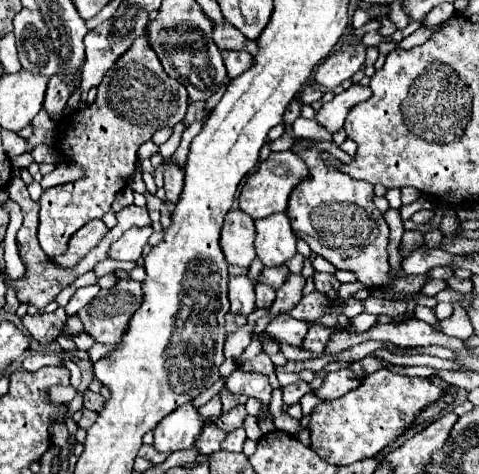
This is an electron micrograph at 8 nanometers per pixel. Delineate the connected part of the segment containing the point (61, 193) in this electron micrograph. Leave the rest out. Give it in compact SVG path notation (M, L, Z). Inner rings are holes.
M144 36L136 38L136 44L132 44L132 48L114 64L112 72L104 76L102 84L98 86L96 102L88 110L78 112L62 132L58 144L60 150L66 158L86 170L86 178L74 184L48 188L38 200L38 240L48 258L64 254L64 250L68 248L68 240L78 228L110 212L110 204L114 202L116 194L128 184L136 168L136 152L140 144L150 140L156 128L164 124L176 126L178 122L182 122L186 108L186 88L164 72L158 56L152 52L152 48L148 48L148 40L144 40ZM80 118L84 118L82 124L86 126L76 126L80 124Z

